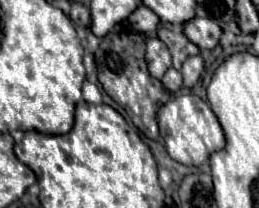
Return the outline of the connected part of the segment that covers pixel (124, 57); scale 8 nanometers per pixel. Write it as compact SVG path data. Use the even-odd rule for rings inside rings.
M114 33L114 35L104 37L96 51L98 79L104 85L104 91L128 111L135 126L146 137L156 139L159 136L157 112L160 105L170 99L170 93L159 80L148 75L142 55L144 55L144 39L140 37L140 33L120 35ZM136 55L140 55L140 57L136 57Z

